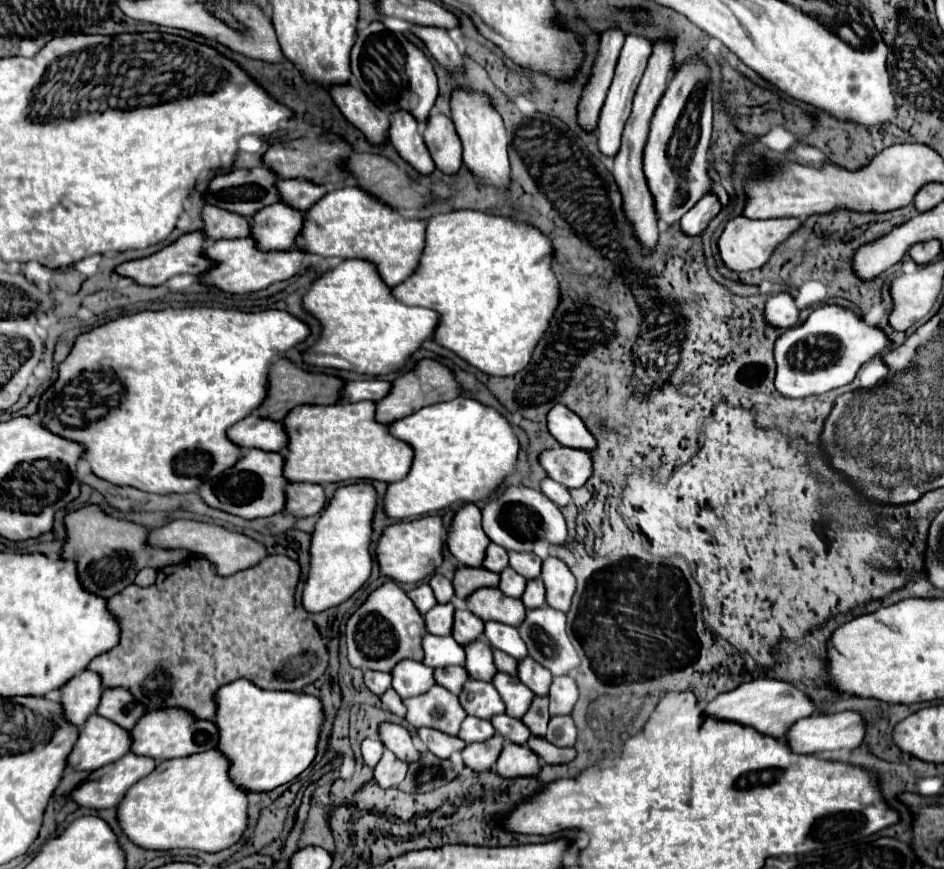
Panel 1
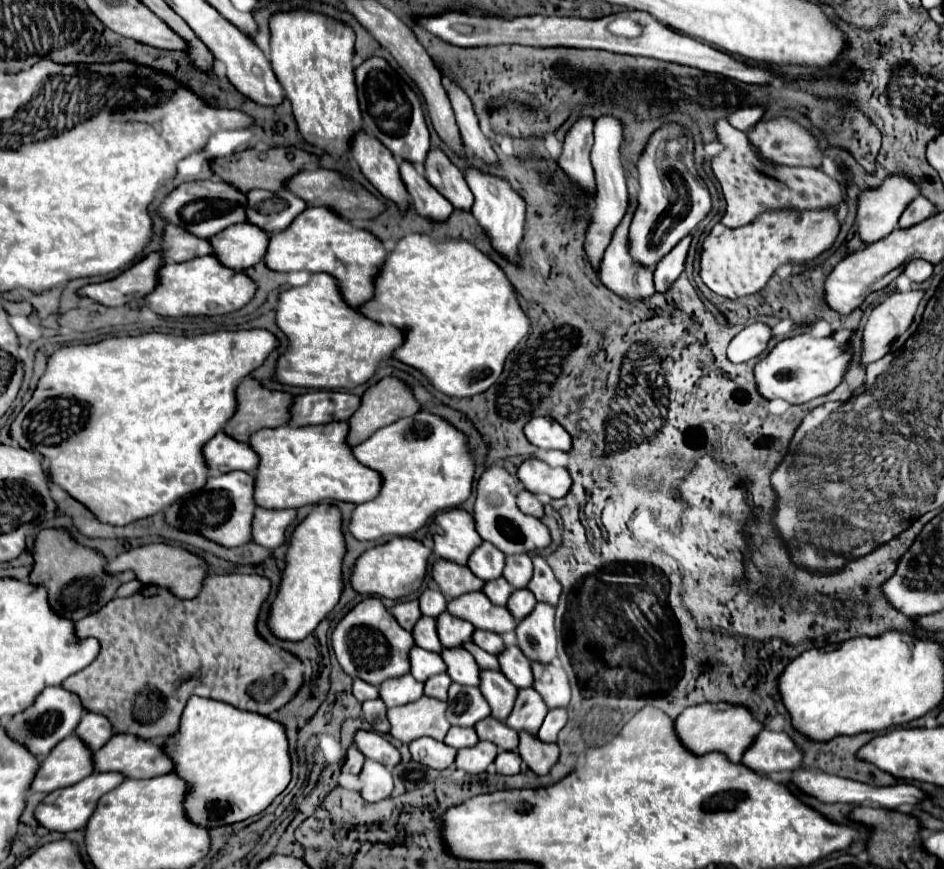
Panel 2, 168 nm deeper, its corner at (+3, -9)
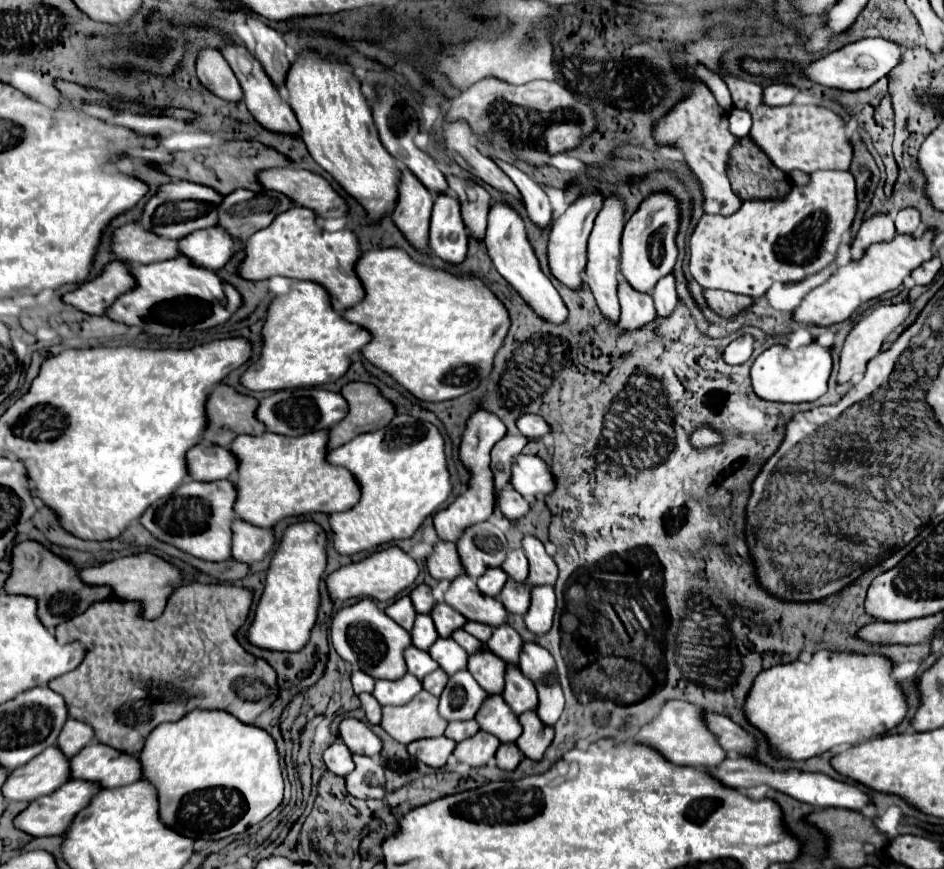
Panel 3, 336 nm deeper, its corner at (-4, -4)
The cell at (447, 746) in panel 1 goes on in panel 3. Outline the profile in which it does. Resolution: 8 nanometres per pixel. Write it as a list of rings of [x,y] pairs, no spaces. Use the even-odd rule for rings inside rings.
[[[440,736],[440,738],[414,740],[408,746],[408,752],[432,768],[442,768],[446,764],[448,756],[454,752],[454,748],[456,748],[456,744],[452,740],[448,740],[446,736]]]

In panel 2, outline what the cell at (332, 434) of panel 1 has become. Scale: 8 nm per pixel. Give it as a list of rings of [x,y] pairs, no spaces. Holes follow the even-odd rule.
[[[347,423],[261,429],[249,439],[259,463],[255,469],[255,505],[263,509],[299,509],[321,501],[365,503],[379,493],[379,473],[361,465],[345,445]]]

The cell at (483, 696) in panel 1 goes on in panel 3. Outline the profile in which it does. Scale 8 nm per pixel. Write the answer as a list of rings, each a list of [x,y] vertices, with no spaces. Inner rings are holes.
[[[458,672],[458,676],[450,676],[442,696],[440,696],[440,714],[450,720],[474,720],[480,706],[486,702],[488,694],[484,688],[474,682],[470,672]]]

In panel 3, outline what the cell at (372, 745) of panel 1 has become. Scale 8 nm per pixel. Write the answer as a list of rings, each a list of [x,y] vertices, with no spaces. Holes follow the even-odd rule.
[[[334,742],[332,746],[328,746],[324,752],[324,762],[328,770],[338,776],[348,776],[356,768],[352,760],[352,752],[344,742]]]

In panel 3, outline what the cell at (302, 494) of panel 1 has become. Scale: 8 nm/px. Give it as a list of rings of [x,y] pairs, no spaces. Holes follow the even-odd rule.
[[[234,520],[234,552],[232,558],[254,564],[276,546],[274,528],[262,528],[246,520]]]

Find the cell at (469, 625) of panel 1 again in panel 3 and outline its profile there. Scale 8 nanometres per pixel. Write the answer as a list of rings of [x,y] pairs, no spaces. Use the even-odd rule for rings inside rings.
[[[444,602],[442,604],[436,604],[434,606],[434,612],[430,616],[434,620],[434,626],[436,626],[440,638],[450,638],[454,630],[462,628],[468,622],[460,612],[456,612],[454,608],[450,608]]]

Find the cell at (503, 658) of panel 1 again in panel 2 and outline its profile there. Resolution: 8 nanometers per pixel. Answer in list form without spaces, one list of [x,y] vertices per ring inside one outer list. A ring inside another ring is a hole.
[[[467,641],[467,645],[463,645],[463,647],[475,657],[475,661],[477,661],[477,665],[479,665],[481,669],[499,669],[497,657],[491,655],[491,653],[487,653],[487,651],[483,651],[483,649],[479,649],[473,641]]]

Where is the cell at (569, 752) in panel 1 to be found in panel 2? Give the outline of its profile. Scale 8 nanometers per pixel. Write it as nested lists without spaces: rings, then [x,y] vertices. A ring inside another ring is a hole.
[[[519,733],[517,753],[537,775],[547,775],[559,757],[555,743],[543,743],[537,737],[531,737],[531,733]]]

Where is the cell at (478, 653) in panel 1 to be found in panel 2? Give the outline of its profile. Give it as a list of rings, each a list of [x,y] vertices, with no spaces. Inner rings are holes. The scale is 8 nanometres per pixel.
[[[463,647],[441,649],[441,657],[447,663],[447,675],[459,685],[479,685],[479,665]]]

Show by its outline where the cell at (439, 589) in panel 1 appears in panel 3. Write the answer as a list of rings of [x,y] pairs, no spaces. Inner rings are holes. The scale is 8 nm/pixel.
[[[426,584],[416,586],[416,588],[412,590],[410,598],[412,598],[412,602],[414,602],[416,612],[420,612],[420,614],[430,614],[432,608],[436,606],[436,600],[434,600],[434,596],[432,596],[432,588],[426,586]]]

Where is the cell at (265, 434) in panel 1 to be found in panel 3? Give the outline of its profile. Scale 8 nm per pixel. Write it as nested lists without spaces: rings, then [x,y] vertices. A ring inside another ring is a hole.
[[[200,442],[188,452],[188,468],[196,480],[222,480],[238,470],[234,452],[210,442]]]

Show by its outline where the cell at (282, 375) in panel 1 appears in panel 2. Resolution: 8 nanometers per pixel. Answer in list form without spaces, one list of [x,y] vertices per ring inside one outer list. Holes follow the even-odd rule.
[[[243,377],[239,381],[239,385],[235,389],[235,395],[237,395],[235,413],[233,413],[231,421],[227,421],[227,425],[223,427],[223,433],[227,433],[235,441],[245,443],[259,429],[275,429],[275,427],[287,425],[287,421],[289,421],[289,409],[287,407],[291,405],[291,395],[281,393],[281,391],[269,391],[269,389],[261,387],[251,377]]]

